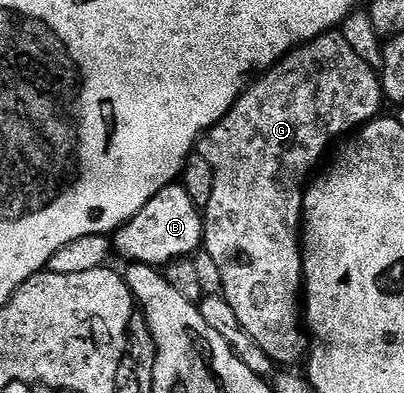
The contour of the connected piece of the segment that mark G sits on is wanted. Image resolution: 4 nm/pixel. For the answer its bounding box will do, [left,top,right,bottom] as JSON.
[196,33,383,363]

